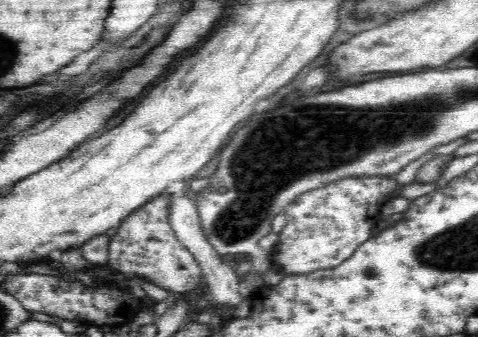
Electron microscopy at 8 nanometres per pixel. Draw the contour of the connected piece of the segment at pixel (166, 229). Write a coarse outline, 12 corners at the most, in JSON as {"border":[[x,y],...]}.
{"border":[[162,192],[120,222],[106,265],[172,293],[203,273]]}

